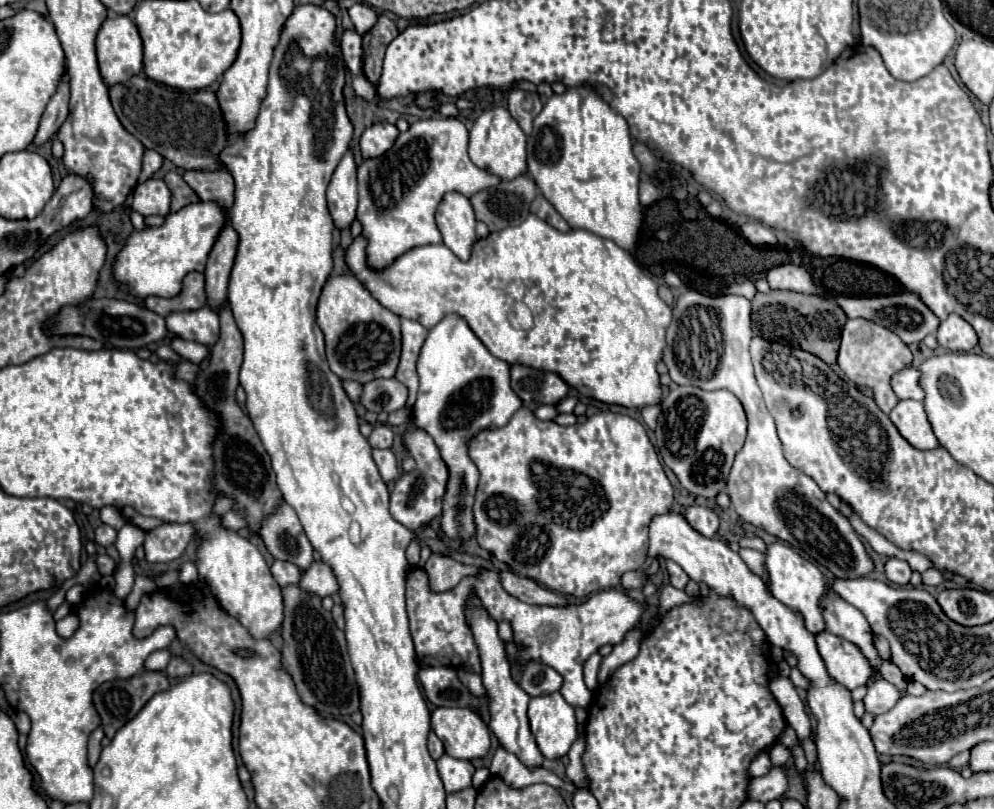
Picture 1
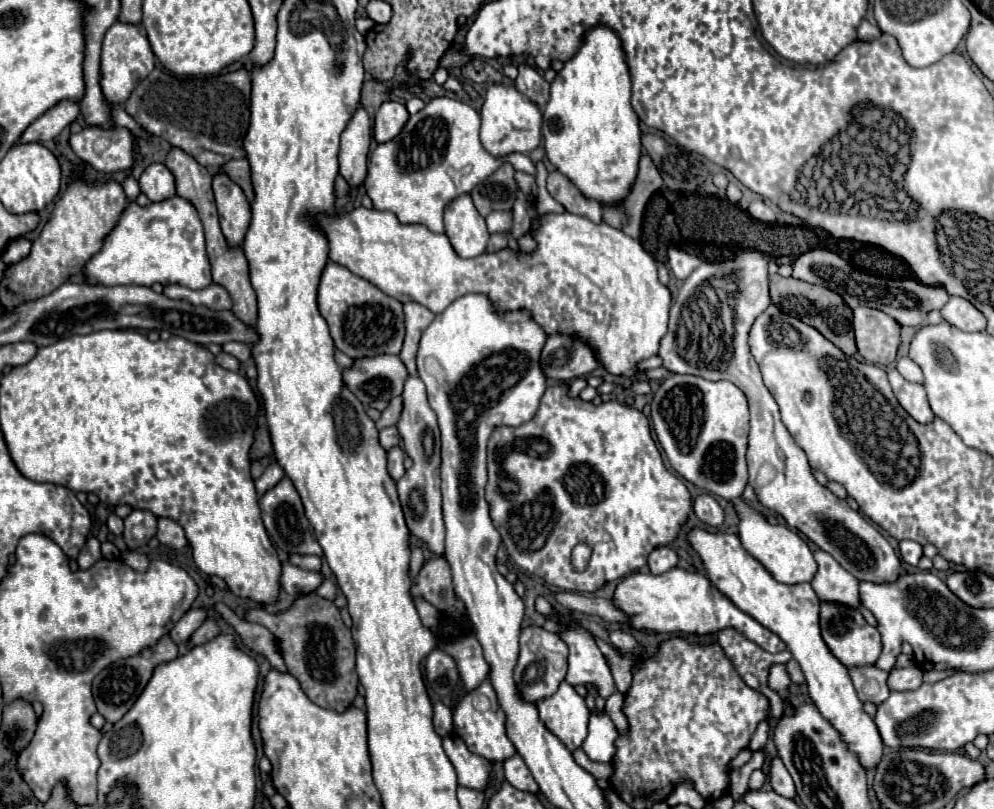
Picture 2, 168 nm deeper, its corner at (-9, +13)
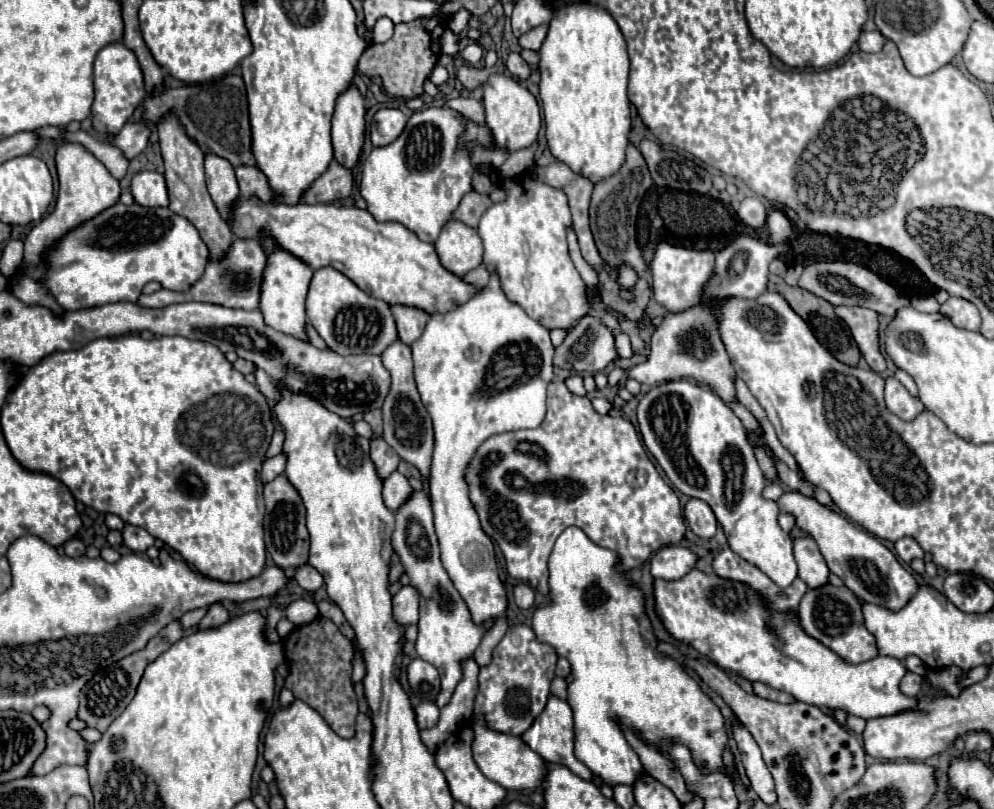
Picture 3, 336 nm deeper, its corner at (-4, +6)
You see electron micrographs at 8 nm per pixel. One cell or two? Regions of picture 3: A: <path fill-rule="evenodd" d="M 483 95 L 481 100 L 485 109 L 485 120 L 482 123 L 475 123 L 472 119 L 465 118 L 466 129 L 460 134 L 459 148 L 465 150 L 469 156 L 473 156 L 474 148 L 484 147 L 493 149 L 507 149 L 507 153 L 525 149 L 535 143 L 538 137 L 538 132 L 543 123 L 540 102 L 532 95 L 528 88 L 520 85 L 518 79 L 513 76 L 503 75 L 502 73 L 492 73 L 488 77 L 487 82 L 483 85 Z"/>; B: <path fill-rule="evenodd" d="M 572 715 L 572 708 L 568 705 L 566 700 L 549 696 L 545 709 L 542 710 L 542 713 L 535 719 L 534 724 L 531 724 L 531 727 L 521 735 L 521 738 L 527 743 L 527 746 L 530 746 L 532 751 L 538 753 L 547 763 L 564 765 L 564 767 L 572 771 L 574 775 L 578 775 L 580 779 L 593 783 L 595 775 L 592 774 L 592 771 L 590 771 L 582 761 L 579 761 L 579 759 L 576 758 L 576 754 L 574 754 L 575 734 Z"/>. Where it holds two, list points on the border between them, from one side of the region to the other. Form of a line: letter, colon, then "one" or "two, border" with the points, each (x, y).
A: two, border (485, 121), (492, 135), (496, 148)
B: one

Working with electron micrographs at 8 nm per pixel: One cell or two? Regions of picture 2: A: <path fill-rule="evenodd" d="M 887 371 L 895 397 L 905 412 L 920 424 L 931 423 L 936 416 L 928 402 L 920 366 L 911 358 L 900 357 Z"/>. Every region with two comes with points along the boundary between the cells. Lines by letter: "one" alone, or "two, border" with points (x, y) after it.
A: two, border (894, 366), (909, 381), (923, 383)

